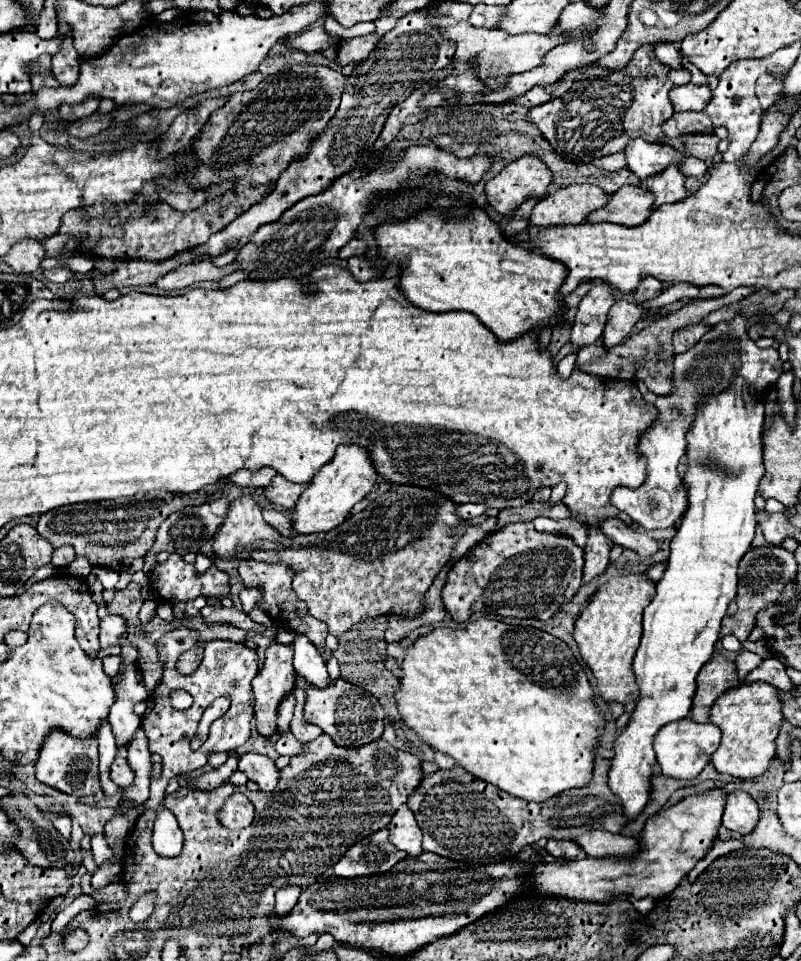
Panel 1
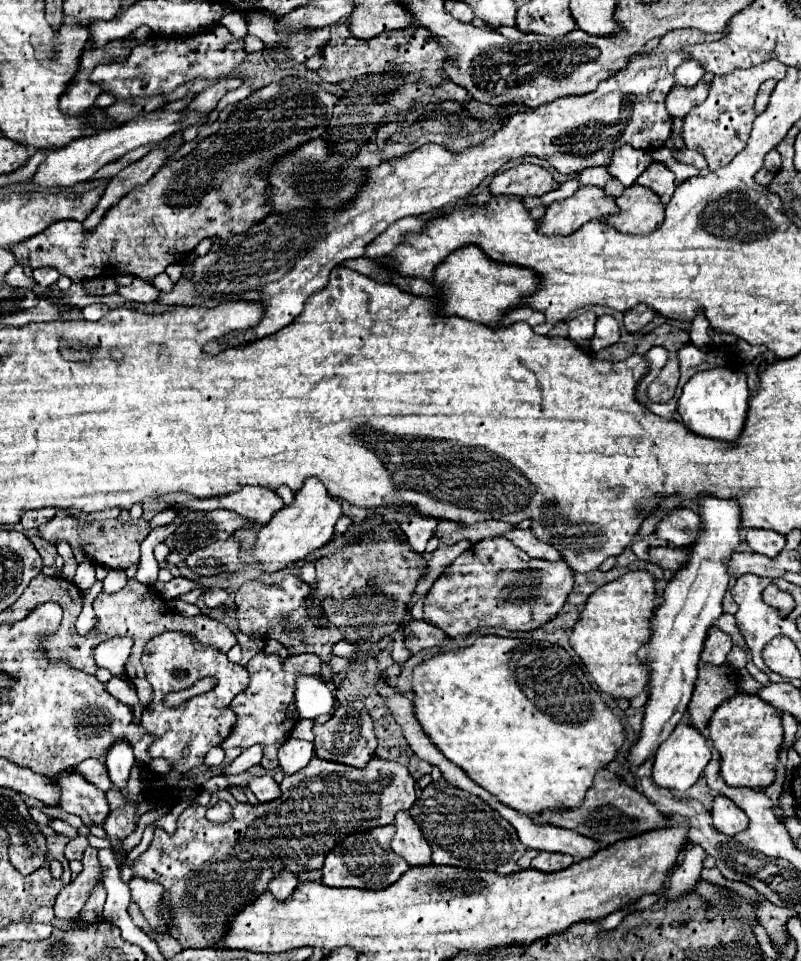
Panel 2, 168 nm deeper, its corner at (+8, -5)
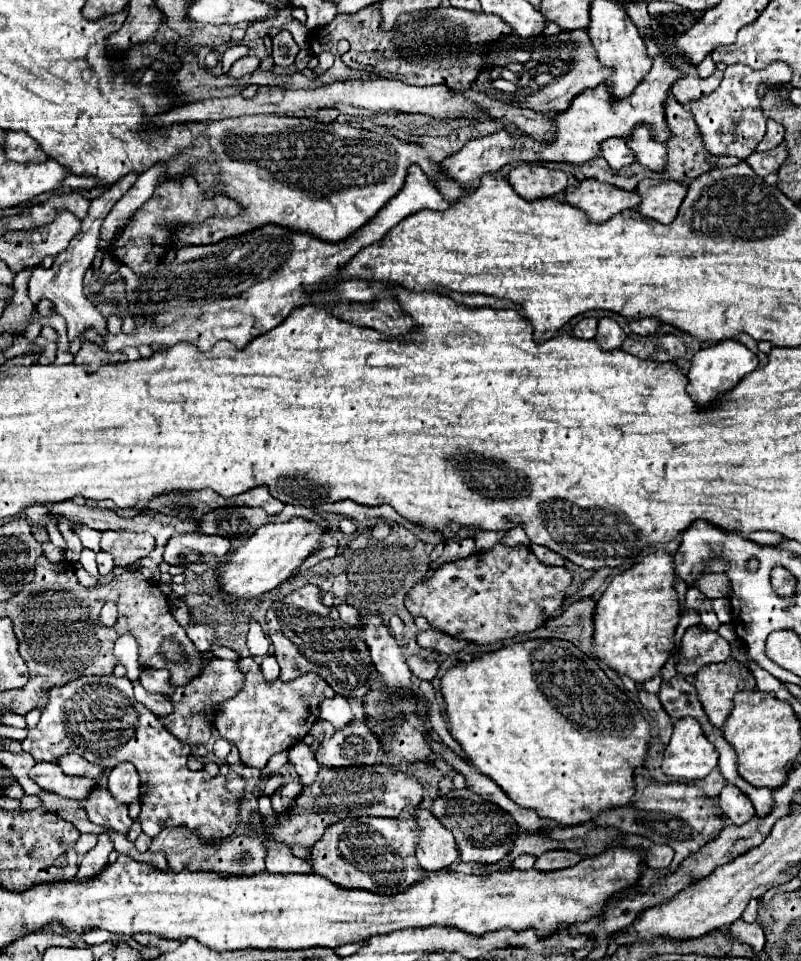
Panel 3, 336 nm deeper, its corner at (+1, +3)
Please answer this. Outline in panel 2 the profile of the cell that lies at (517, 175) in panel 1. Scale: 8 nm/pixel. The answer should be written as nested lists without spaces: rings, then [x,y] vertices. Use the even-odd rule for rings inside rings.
[[[520,164],[516,168],[510,168],[506,172],[500,172],[492,178],[490,192],[500,194],[512,194],[512,196],[544,196],[546,192],[552,192],[558,188],[558,182],[552,178],[552,172],[536,166],[536,164]]]

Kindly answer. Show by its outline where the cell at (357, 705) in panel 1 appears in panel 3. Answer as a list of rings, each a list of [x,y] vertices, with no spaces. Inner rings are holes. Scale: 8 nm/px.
[[[351,720],[347,728],[325,728],[325,738],[317,748],[317,762],[321,766],[363,766],[375,764],[379,752],[379,740],[371,732],[365,720]]]

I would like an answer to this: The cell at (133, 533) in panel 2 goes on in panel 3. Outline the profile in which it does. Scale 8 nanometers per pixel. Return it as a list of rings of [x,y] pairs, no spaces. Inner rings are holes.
[[[105,530],[101,538],[101,550],[109,552],[117,566],[129,566],[131,562],[147,556],[155,540],[147,532],[129,532],[129,530]]]

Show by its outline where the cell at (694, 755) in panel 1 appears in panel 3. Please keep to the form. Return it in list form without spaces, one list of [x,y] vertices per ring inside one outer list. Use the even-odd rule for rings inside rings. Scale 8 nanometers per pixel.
[[[679,718],[673,724],[673,736],[663,756],[663,772],[677,780],[705,778],[717,766],[717,750],[703,736],[695,718]]]

